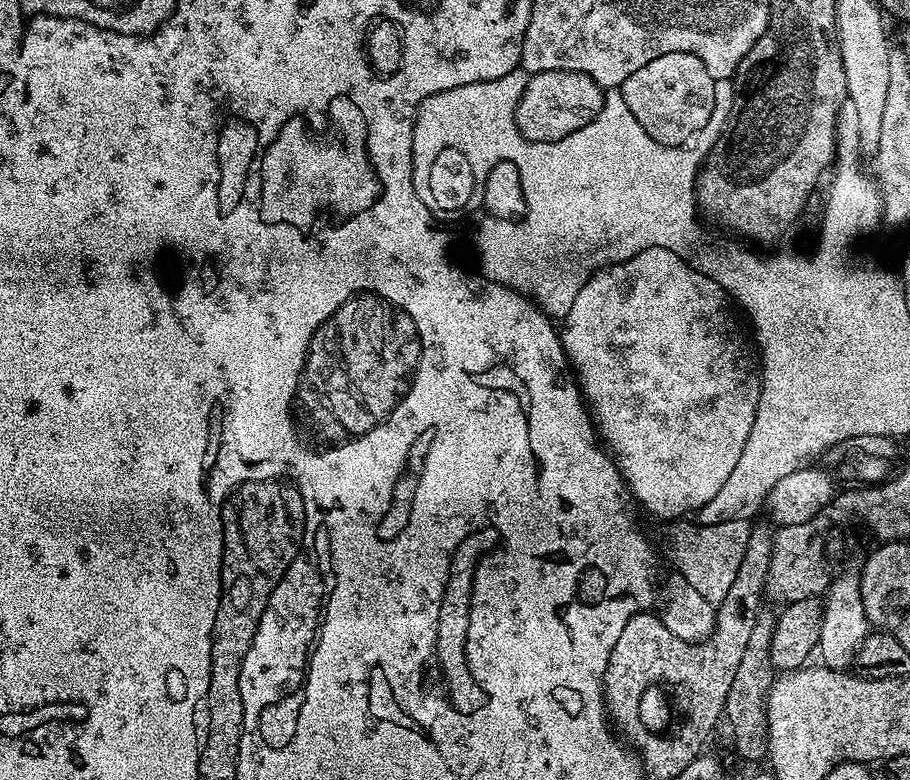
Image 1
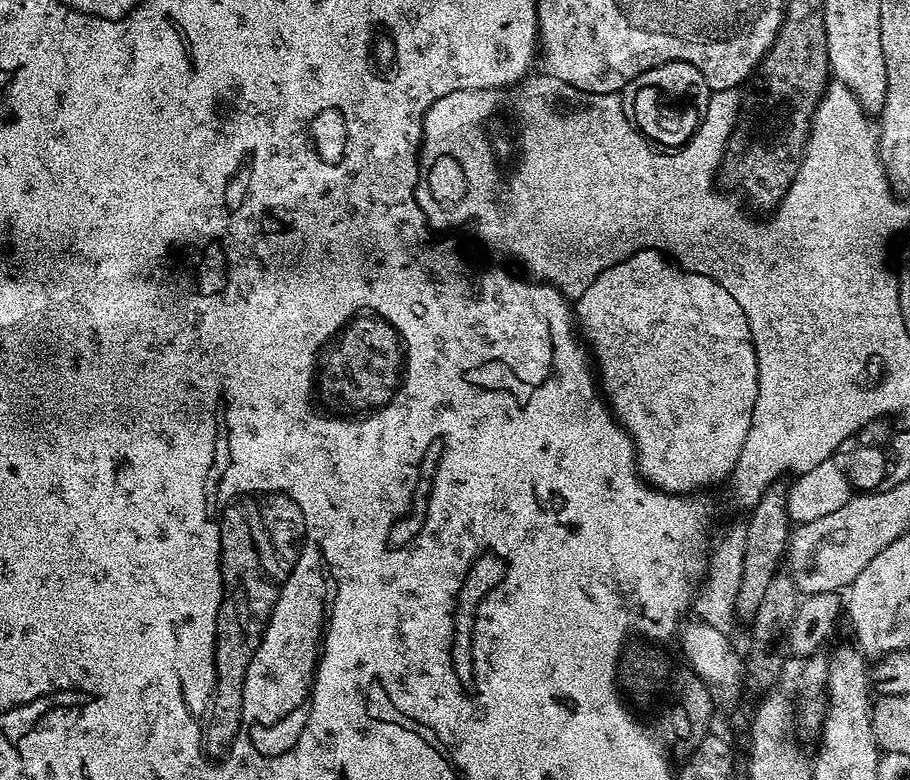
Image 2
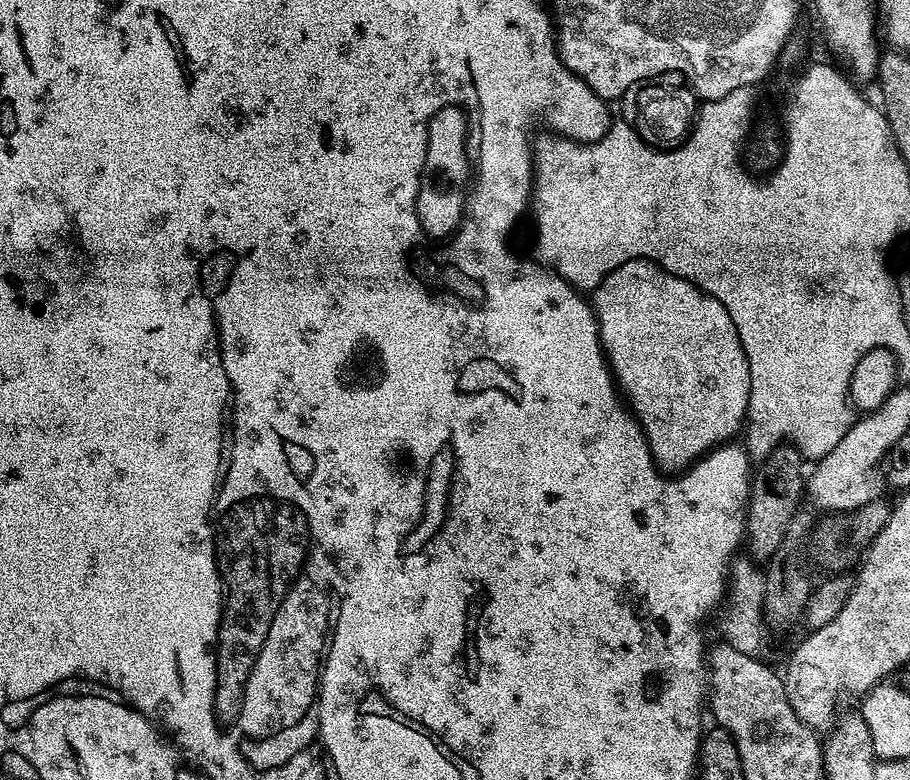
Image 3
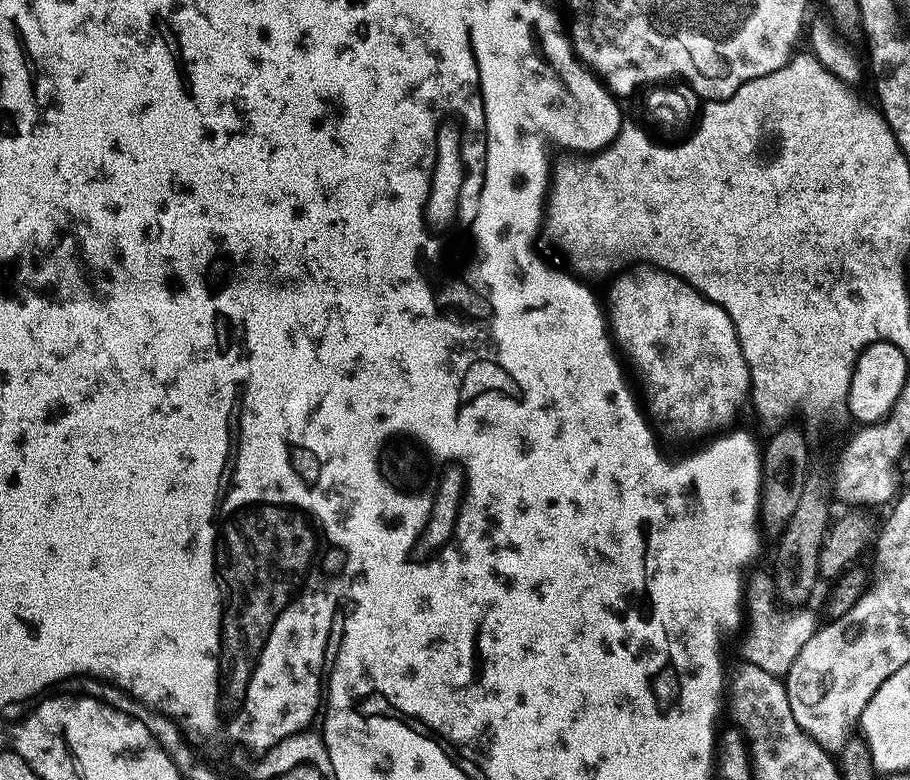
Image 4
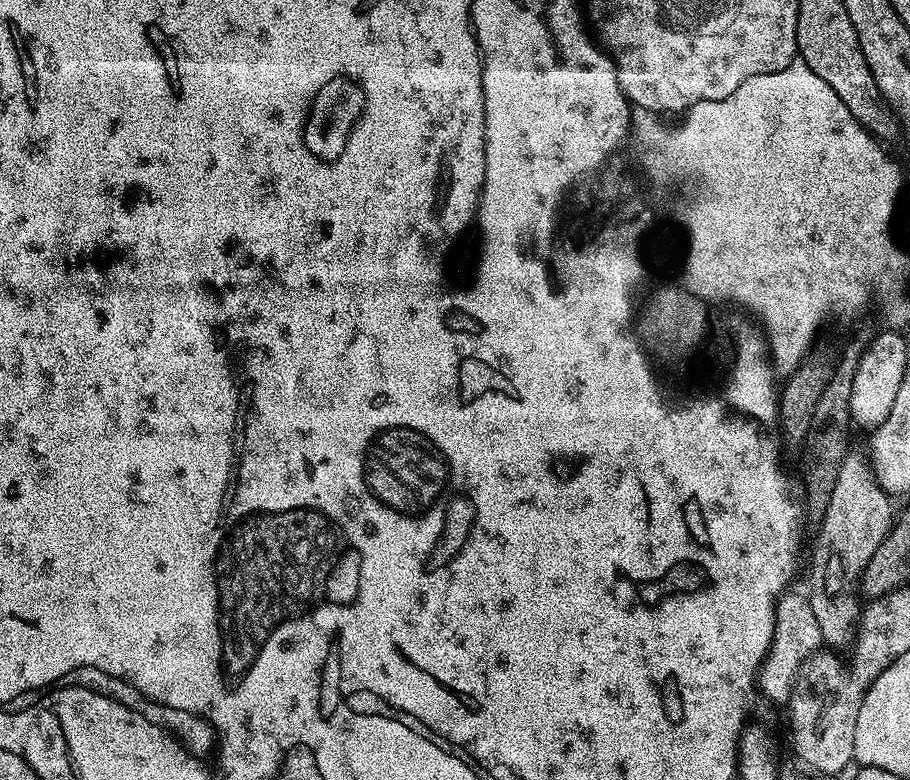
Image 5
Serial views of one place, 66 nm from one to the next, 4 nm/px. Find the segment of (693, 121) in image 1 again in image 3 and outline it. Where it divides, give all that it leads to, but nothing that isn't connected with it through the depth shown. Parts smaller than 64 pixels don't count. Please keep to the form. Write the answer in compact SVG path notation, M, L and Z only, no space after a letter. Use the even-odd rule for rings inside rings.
M665 72L652 80L637 84L622 97L622 116L631 117L635 128L646 128L646 139L653 146L676 146L687 137L697 115L698 97L692 85L679 72Z

